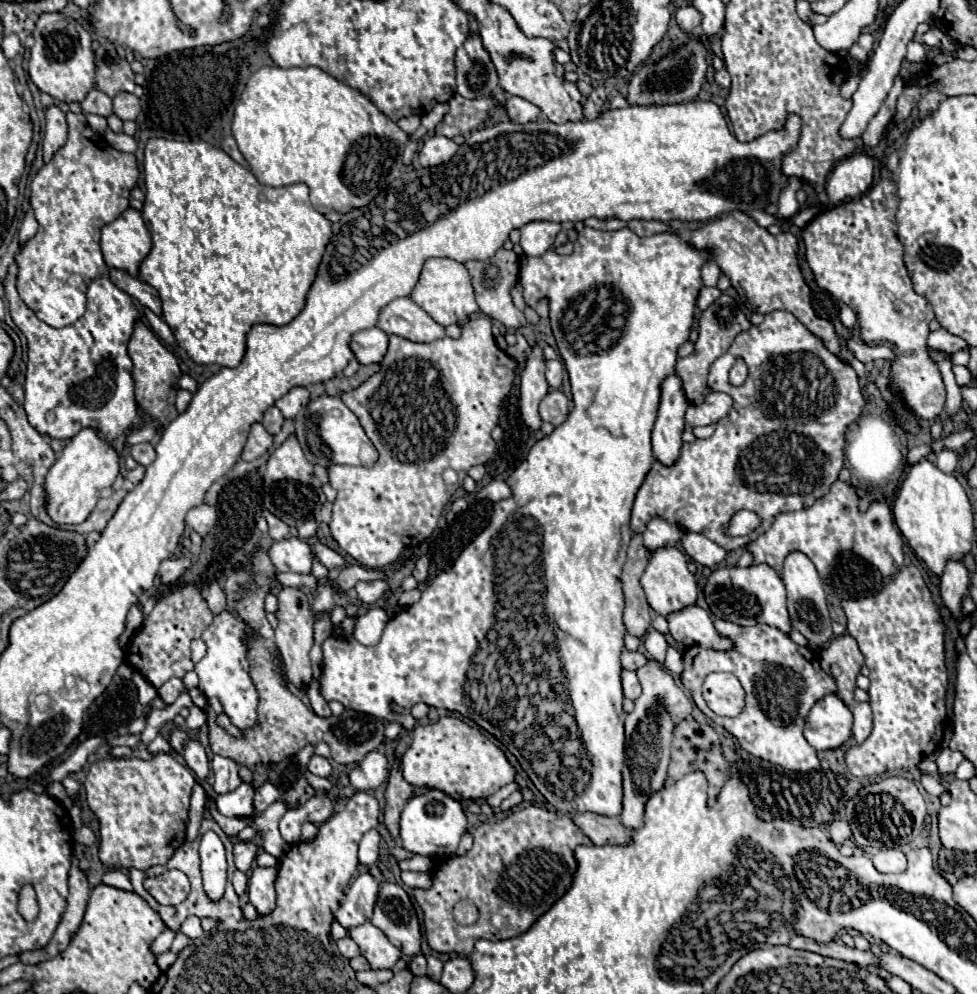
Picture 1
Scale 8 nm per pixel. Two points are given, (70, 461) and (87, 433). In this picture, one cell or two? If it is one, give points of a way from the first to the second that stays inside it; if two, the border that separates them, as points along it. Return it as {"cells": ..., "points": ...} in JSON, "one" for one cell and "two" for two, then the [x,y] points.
{"cells":"one","points":[[78,447]]}

